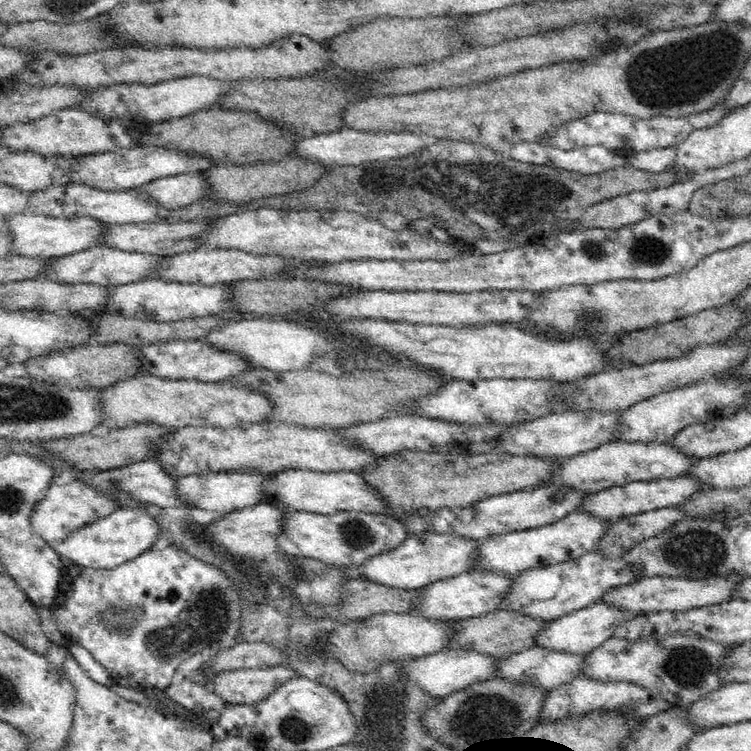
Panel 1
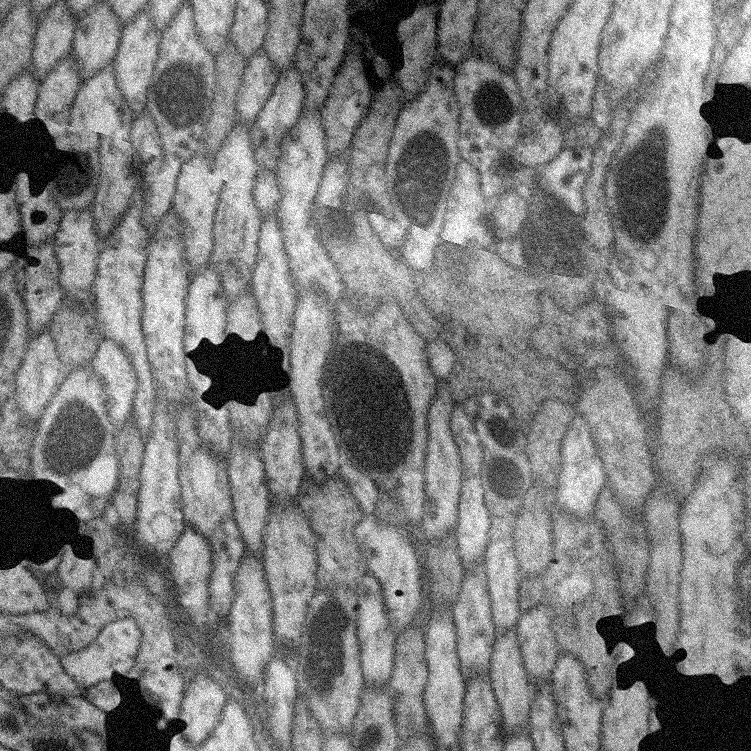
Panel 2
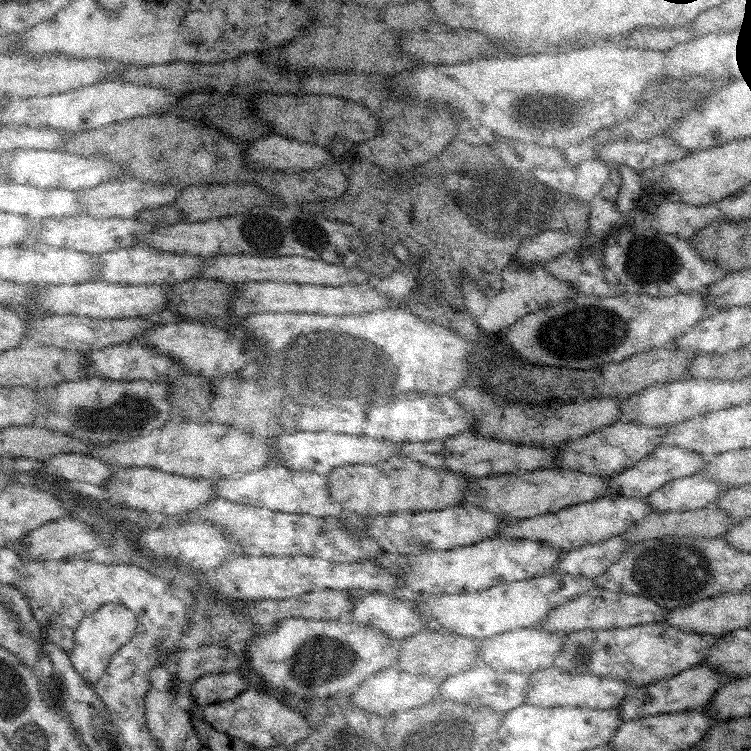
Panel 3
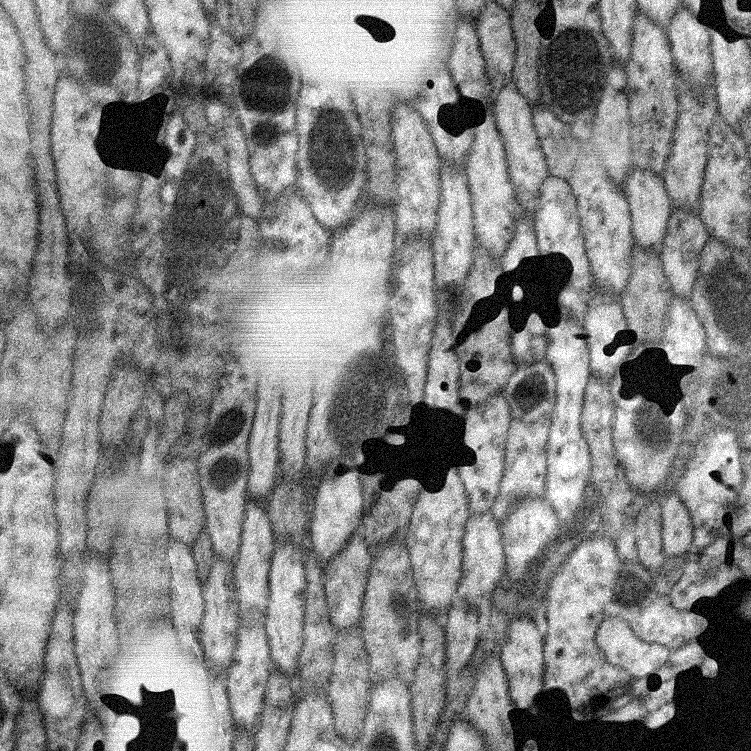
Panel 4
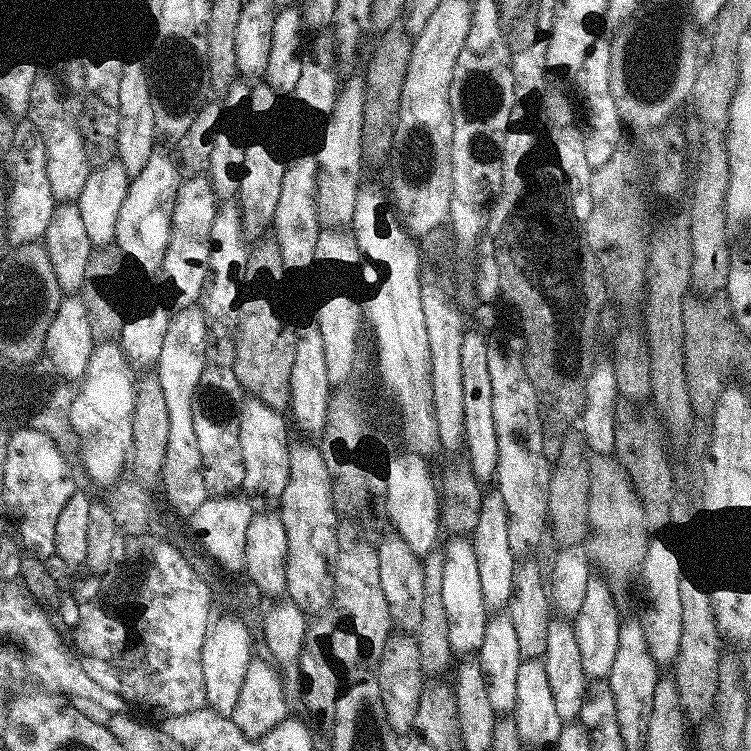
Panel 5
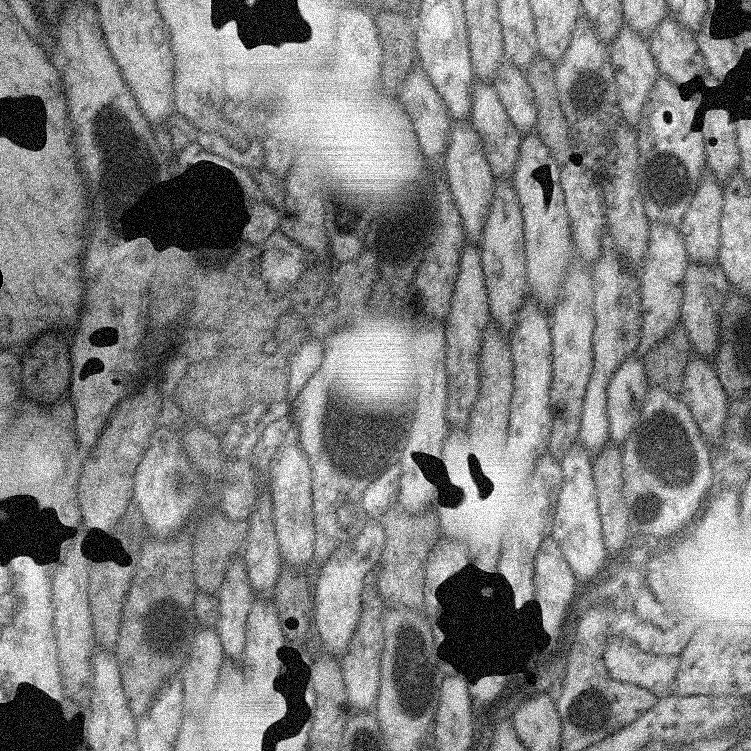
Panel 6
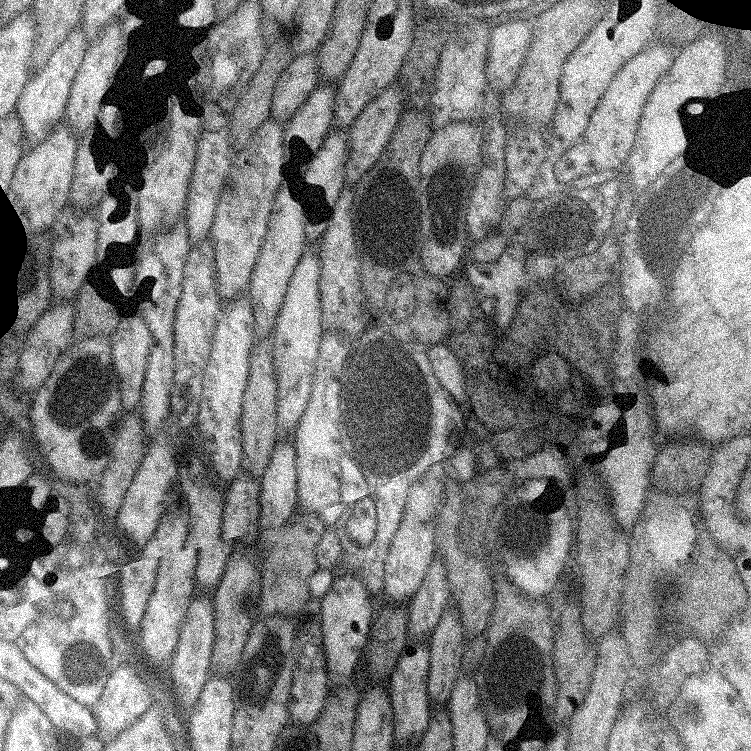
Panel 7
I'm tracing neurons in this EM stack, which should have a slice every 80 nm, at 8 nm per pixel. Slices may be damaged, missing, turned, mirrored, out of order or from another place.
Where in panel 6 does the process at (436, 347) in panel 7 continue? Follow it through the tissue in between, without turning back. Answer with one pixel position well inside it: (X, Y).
(306, 364)

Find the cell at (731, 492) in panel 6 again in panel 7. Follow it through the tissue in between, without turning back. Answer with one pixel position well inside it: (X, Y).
(10, 468)

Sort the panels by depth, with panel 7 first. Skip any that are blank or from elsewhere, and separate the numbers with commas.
7, 6, 2, 3, 4, 5, 1

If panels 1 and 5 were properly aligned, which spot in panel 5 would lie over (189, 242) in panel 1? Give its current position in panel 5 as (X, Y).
(520, 553)

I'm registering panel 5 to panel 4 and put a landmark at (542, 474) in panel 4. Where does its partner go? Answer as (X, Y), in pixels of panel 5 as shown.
(204, 486)

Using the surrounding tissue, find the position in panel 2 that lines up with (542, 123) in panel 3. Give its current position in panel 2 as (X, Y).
(635, 206)

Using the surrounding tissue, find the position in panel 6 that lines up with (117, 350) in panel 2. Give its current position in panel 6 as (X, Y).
(619, 356)

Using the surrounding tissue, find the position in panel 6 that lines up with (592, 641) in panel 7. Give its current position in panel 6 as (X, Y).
(97, 583)

